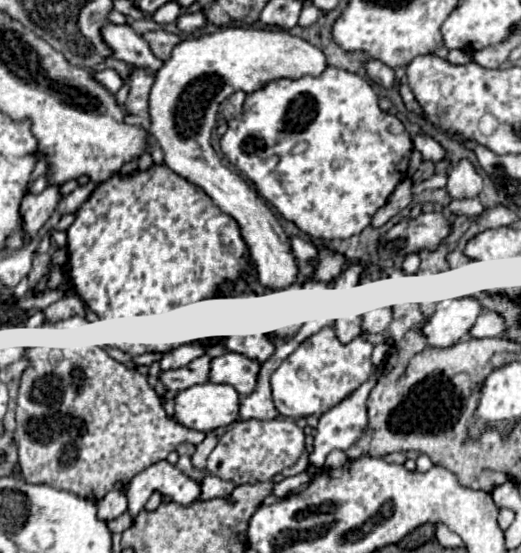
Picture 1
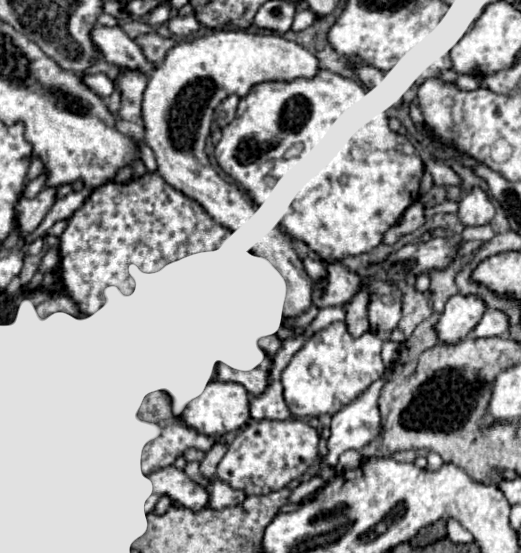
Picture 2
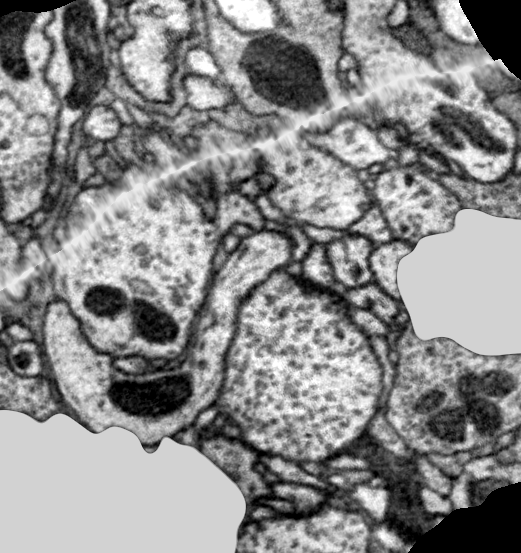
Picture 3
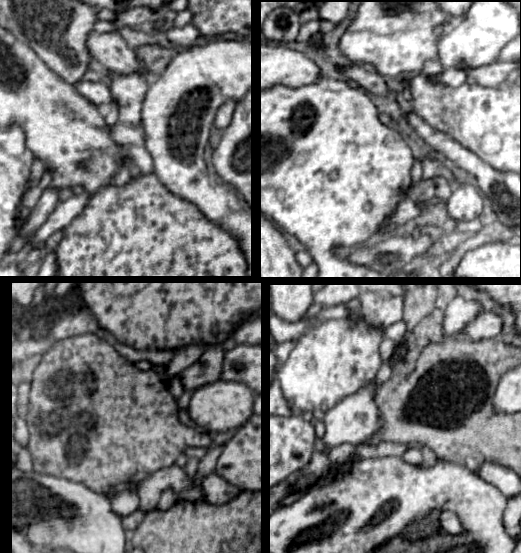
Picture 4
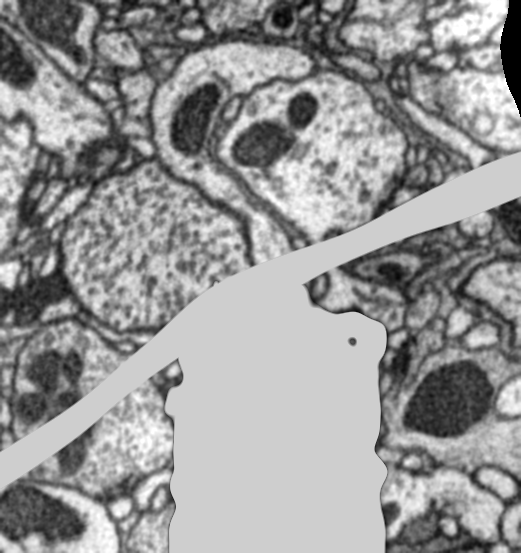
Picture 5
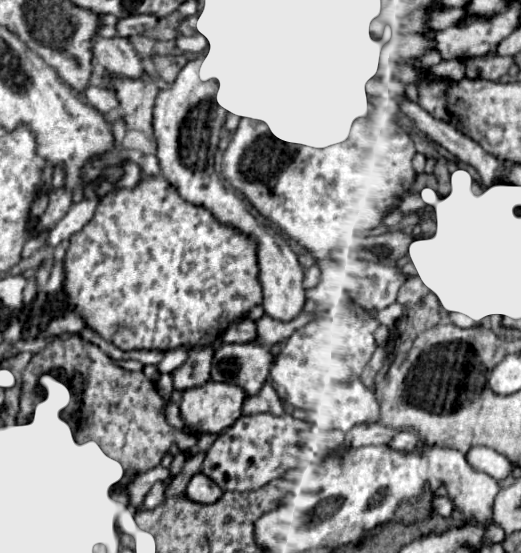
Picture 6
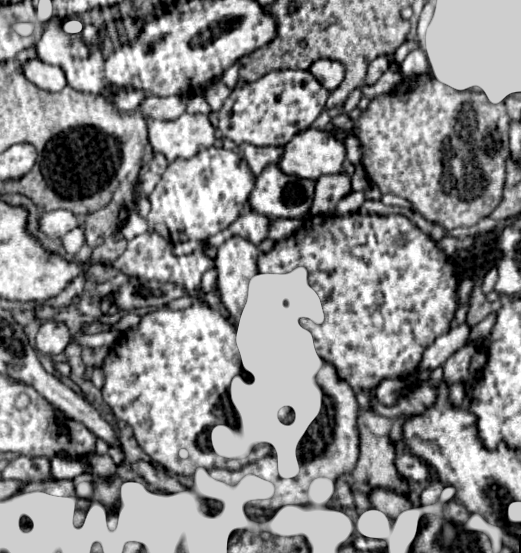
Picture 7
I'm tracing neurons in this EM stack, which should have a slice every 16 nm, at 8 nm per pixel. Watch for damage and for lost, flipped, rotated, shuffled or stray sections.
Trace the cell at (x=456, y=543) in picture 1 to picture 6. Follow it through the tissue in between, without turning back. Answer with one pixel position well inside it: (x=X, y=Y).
(x=442, y=506)

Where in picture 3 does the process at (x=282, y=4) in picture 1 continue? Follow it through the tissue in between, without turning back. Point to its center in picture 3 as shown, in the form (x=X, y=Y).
(x=26, y=357)

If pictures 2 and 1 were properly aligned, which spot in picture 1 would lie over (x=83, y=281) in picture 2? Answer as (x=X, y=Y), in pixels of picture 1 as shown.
(x=90, y=278)

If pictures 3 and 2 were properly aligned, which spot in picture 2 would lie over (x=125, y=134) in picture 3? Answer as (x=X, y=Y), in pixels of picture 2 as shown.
(x=455, y=227)

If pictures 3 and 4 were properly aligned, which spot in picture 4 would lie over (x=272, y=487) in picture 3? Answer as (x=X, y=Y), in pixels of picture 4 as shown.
(x=54, y=193)

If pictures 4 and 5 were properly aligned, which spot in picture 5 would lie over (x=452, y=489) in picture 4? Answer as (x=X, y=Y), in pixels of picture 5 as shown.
(x=450, y=494)

